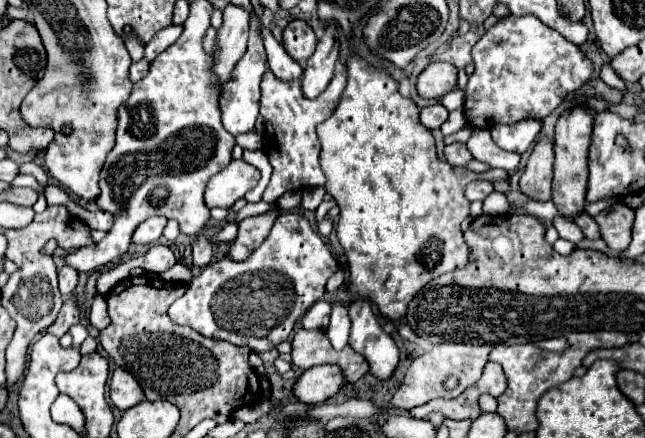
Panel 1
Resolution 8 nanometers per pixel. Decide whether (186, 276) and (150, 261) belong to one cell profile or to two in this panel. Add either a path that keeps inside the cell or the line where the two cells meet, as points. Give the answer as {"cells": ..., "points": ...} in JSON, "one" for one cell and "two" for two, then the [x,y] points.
{"cells":"two","points":[[159,276],[162,272],[165,272],[166,270],[172,268],[174,264],[177,264],[178,260]]}

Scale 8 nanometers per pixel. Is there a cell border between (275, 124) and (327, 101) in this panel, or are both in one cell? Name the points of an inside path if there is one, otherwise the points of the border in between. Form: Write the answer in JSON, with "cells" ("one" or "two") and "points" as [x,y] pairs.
{"cells":"one","points":[[283,126]]}

